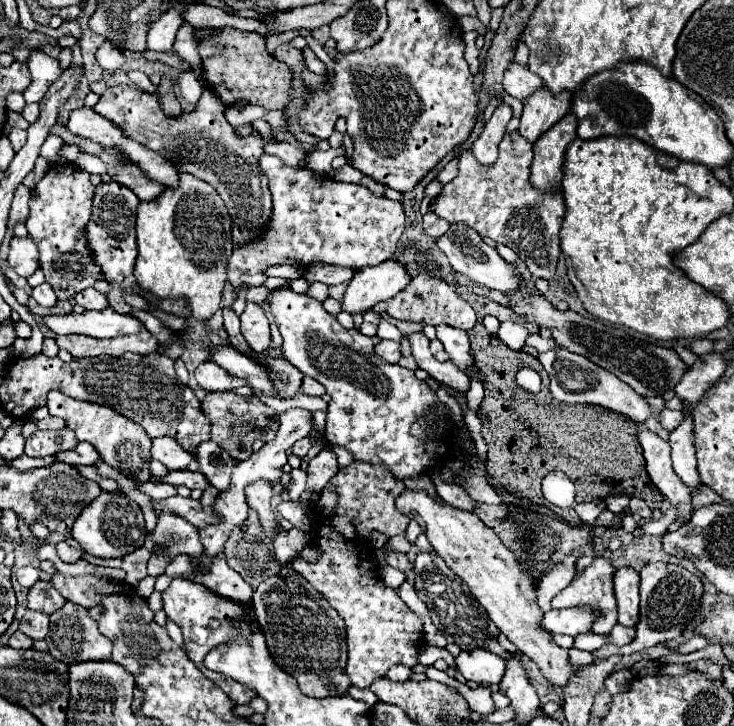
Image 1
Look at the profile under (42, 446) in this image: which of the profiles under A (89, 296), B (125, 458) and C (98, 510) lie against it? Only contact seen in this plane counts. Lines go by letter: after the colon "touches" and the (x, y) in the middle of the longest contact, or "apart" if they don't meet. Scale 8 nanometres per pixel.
A: apart
B: touches (73, 433)
C: apart

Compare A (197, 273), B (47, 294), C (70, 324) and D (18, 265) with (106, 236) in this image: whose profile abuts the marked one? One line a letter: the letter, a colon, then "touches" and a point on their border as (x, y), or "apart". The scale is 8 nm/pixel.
A: touches (133, 269)
B: apart
C: touches (119, 311)
D: apart

